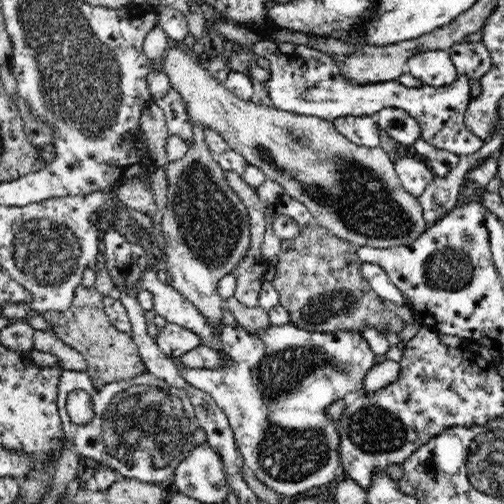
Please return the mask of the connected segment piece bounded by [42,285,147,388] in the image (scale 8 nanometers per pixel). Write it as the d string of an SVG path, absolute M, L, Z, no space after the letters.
M80 285L75 291L71 308L62 313L50 312L42 316L51 323L54 334L60 340L82 353L87 362L85 371L96 388L134 378L147 371L131 335L118 331L110 323L104 311L104 296L96 288L88 290Z

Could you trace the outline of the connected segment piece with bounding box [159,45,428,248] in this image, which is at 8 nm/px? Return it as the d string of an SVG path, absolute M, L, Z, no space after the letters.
M182 45L168 46L159 68L168 76L170 86L182 95L194 126L200 124L204 129L216 130L230 149L240 153L249 164L260 168L267 179L280 184L292 198L304 204L330 234L357 247L390 248L412 244L428 229L419 197L404 189L394 163L382 147L366 148L350 142L329 120L240 100L222 82L216 82L200 60L193 61L184 53Z

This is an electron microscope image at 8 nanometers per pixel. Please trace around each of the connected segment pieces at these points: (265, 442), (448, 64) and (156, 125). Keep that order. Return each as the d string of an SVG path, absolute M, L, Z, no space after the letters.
M148 269L141 274L138 285L140 289L151 292L154 298L153 309L157 315L164 317L168 323L188 327L201 337L203 346L225 354L222 364L215 367L188 368L180 361L180 357L171 359L180 376L194 388L207 392L226 414L234 431L236 447L240 449L244 466L251 474L282 497L304 494L335 480L336 468L340 464L339 434L335 422L328 415L328 408L335 400L343 399L350 392L363 391L364 376L376 364L377 355L362 334L358 331L308 332L292 323L270 326L256 335L246 333L240 326L234 328L228 324L216 331L184 296L168 283L159 282L156 270Z
M430 49L414 53L407 60L407 72L433 87L446 86L458 78L447 49Z
M151 101L140 116L140 129L146 137L146 151L150 154L155 167L165 167L169 160L166 156L166 139L169 130L165 120L164 111L155 101Z

